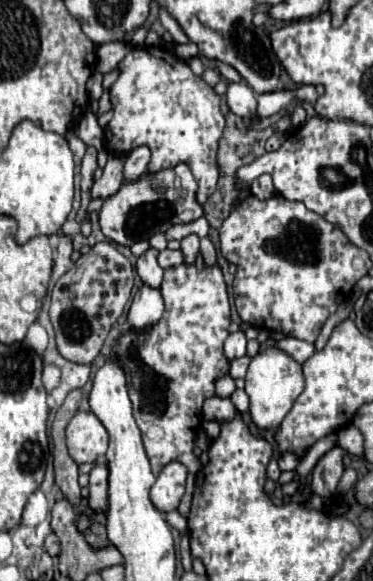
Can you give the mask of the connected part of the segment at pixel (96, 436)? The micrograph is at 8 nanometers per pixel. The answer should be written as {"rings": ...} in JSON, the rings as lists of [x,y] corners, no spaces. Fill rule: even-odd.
{"rings":[[[78,412],[66,428],[68,452],[78,462],[96,462],[106,454],[108,432],[92,412]]]}

